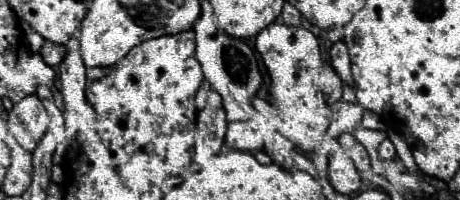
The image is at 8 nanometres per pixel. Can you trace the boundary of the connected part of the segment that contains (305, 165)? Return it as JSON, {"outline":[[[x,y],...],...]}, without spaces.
{"outline":[[[295,153],[295,167],[297,167],[299,171],[305,171],[305,173],[309,173],[309,175],[317,177],[317,171],[315,171],[315,165],[311,163],[311,159],[309,159],[307,155],[301,155],[301,153]]]}

